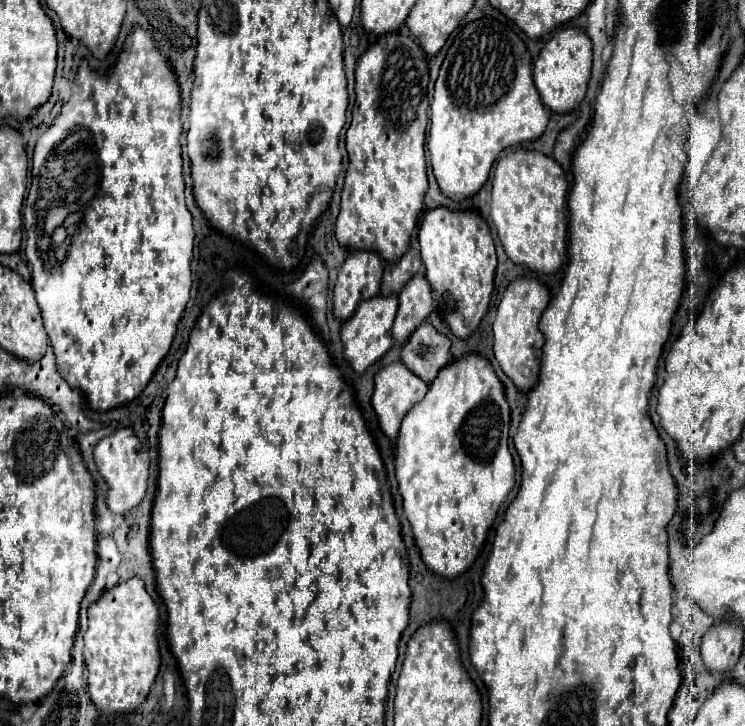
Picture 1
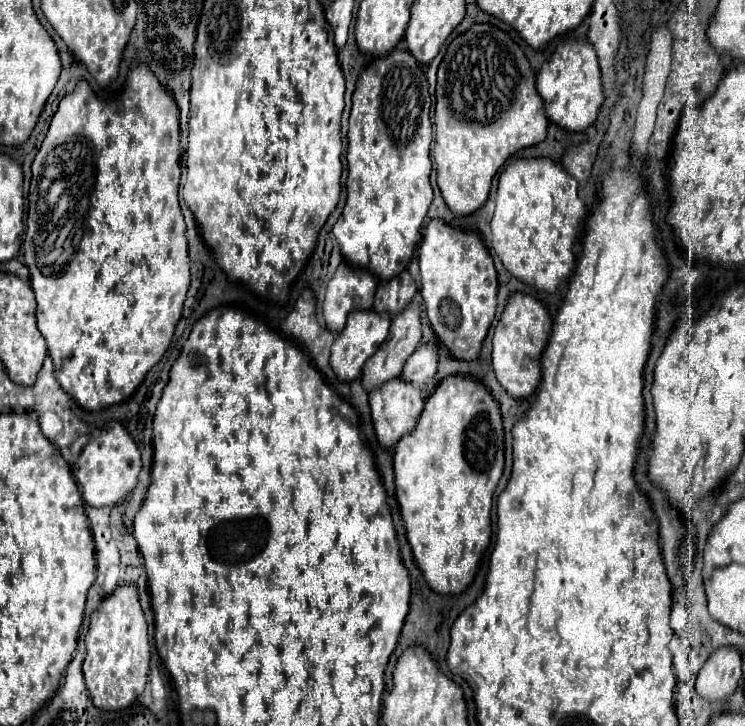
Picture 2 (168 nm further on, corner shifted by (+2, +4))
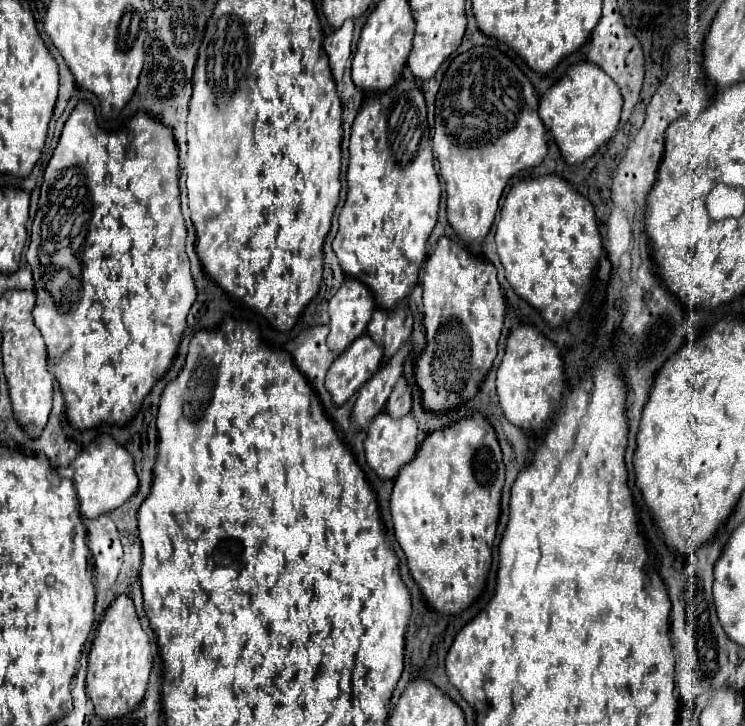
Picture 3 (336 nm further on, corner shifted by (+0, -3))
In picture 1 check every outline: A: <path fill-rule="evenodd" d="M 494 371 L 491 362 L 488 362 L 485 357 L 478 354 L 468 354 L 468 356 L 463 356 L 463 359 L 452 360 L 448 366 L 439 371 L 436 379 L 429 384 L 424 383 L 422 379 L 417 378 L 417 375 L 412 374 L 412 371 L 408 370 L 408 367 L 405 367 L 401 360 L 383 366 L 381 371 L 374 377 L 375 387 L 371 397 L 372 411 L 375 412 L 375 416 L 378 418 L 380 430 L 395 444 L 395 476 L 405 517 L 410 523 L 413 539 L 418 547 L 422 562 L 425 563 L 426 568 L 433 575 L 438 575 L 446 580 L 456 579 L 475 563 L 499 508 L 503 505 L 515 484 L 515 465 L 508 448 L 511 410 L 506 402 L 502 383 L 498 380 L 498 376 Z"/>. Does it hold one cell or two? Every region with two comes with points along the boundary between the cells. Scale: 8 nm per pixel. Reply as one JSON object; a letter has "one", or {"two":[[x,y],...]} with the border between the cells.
{"A":{"two":[[429,384],[425,394],[403,417],[395,441]]}}

